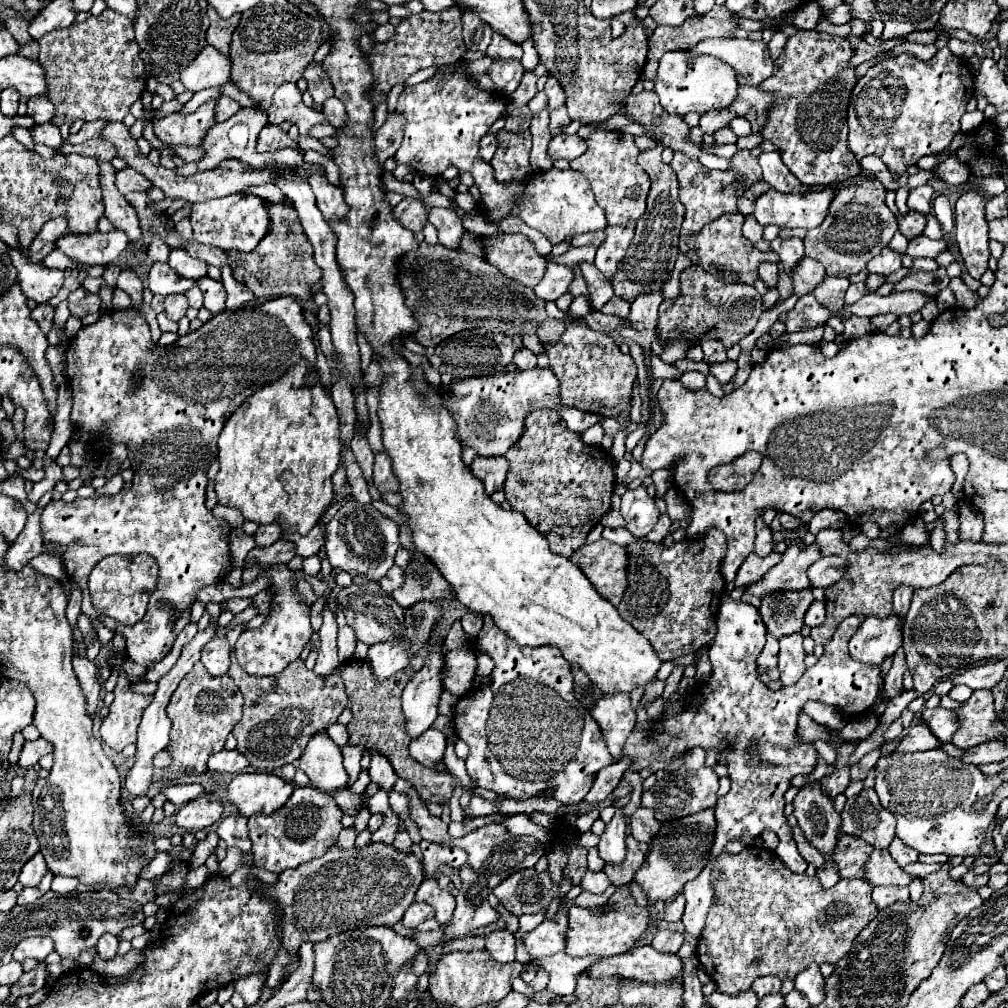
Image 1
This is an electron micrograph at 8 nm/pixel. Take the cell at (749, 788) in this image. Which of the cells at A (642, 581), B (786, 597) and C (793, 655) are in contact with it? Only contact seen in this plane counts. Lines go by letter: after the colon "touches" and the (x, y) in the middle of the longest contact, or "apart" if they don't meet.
A: touches (716, 619)
B: touches (762, 621)
C: touches (797, 680)

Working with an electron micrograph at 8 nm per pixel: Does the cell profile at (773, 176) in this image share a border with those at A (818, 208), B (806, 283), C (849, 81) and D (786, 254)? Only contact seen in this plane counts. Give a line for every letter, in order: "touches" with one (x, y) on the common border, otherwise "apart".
A: touches (797, 193)
B: apart
C: touches (792, 173)
D: apart

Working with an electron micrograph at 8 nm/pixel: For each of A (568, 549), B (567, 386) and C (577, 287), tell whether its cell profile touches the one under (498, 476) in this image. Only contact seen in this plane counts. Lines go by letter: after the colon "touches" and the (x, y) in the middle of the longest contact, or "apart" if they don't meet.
A: touches (507, 471)
B: apart
C: apart

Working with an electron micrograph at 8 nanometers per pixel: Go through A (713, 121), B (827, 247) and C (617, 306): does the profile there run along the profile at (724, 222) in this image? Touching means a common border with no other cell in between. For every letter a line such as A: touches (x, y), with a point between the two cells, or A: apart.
A: apart
B: apart
C: apart

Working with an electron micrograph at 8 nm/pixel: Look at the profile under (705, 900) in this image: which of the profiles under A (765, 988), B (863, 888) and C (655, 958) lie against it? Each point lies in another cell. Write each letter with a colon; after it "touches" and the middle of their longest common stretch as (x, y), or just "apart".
A: apart
B: touches (713, 901)
C: apart

